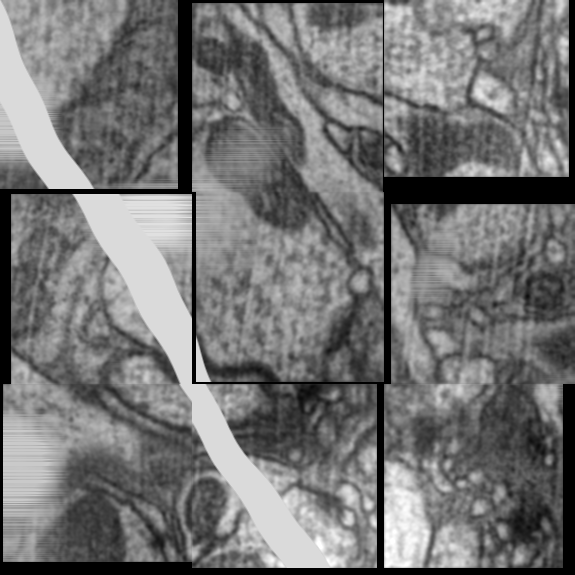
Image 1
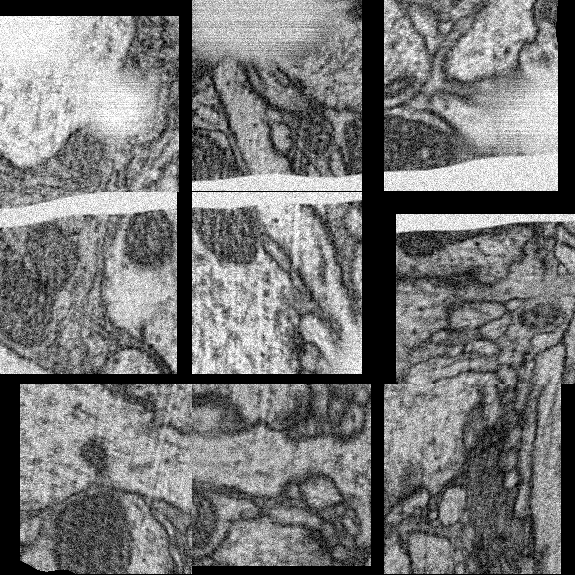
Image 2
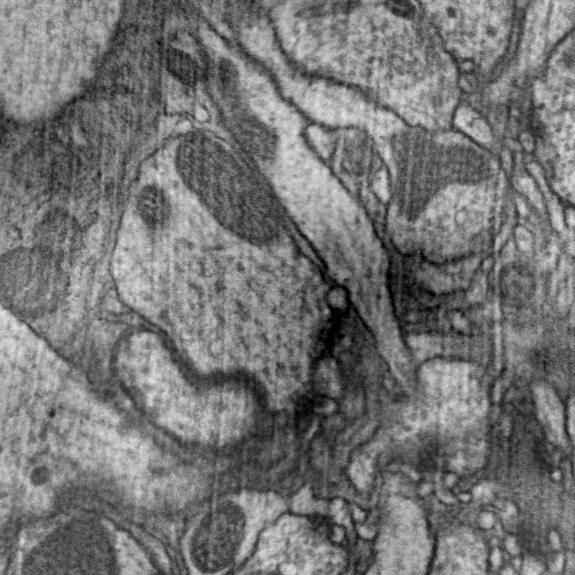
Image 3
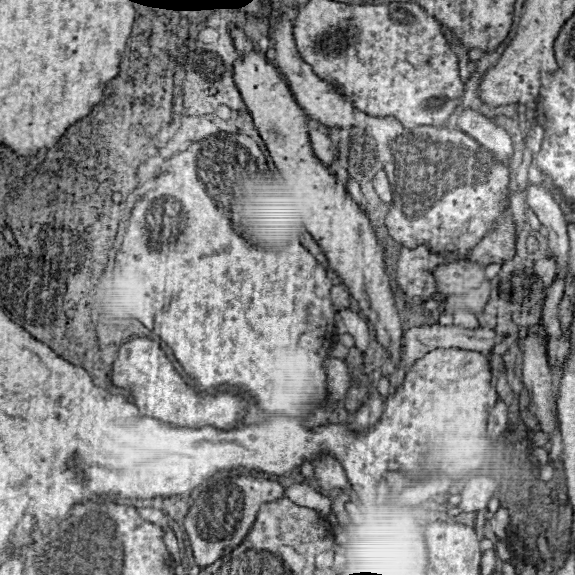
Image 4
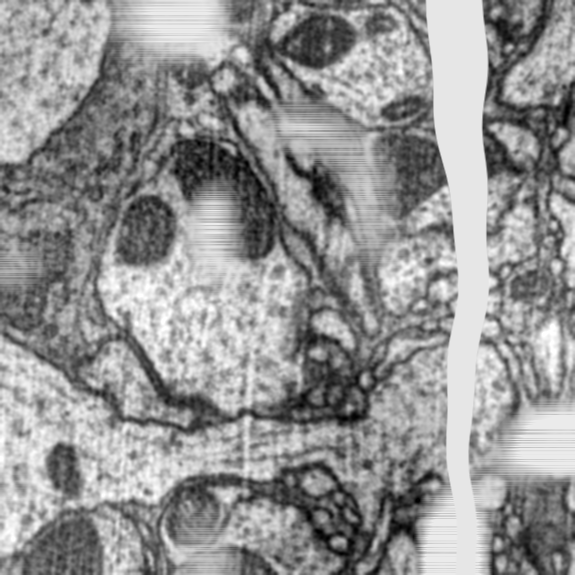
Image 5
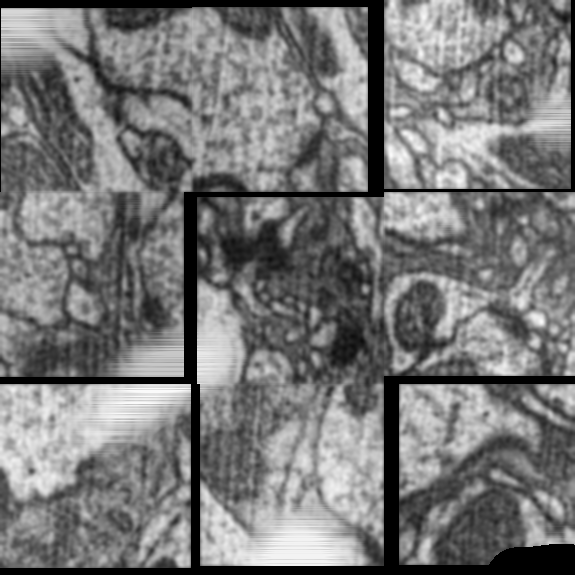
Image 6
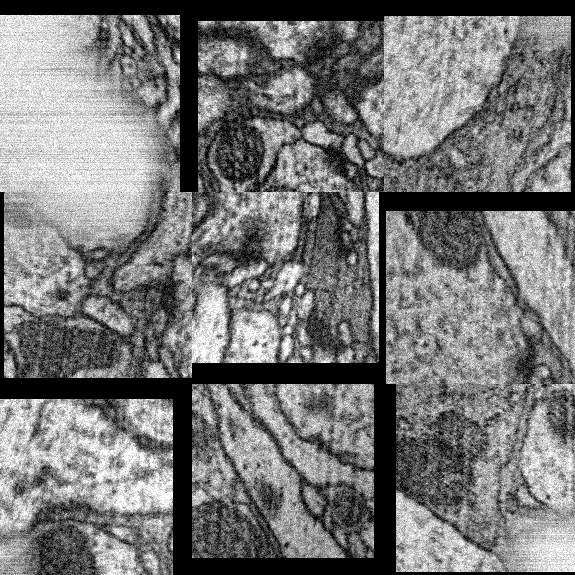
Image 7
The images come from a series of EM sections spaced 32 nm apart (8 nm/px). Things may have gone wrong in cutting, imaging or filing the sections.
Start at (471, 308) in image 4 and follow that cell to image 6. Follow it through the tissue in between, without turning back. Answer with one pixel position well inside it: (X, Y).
(467, 91)

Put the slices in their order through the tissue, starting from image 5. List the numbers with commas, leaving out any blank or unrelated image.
5, 2, 4, 7, 3, 1, 6

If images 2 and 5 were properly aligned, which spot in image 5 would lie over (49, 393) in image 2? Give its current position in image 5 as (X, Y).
(14, 382)

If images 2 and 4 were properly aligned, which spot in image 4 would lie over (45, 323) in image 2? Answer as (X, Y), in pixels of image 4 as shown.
(58, 305)

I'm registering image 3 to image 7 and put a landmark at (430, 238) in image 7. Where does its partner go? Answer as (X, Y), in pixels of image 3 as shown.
(227, 219)

